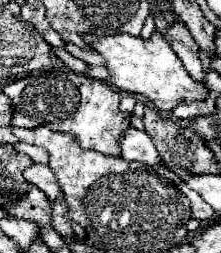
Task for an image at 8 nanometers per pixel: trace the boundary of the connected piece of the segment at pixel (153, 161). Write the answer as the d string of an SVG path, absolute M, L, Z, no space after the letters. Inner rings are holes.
M129 128L125 132L125 136L121 138L121 156L125 160L131 160L131 162L141 162L141 164L147 164L151 168L157 168L161 166L161 158L159 158L159 152L157 148L153 146L153 140L149 134L141 132L141 130L135 130L135 128Z

